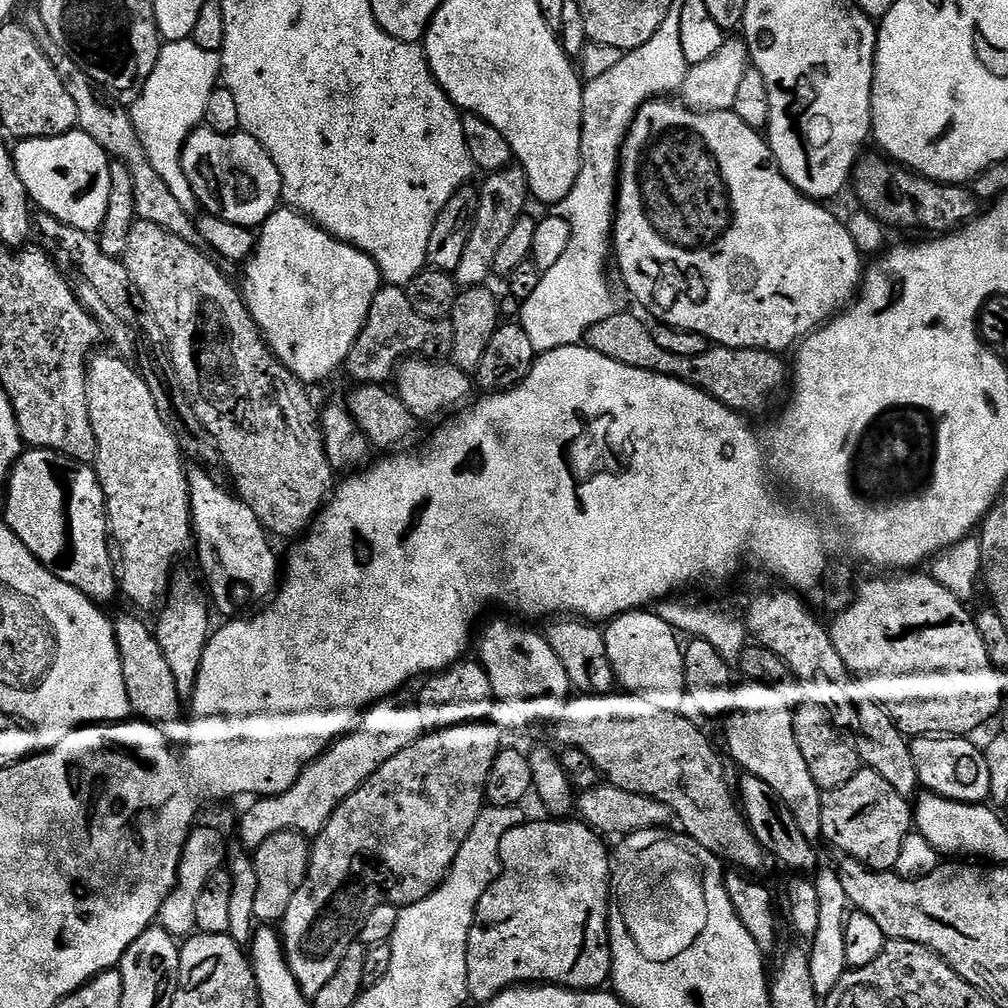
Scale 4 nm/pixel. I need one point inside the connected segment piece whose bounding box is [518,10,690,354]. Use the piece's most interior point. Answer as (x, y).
(574, 293)

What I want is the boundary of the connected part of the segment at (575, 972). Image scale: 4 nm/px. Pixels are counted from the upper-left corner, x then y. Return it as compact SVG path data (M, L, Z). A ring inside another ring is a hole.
M548 818L552 820L529 819L522 825L510 829L502 838L500 846L501 862L503 868L500 876L482 894L482 898L476 903L474 922L468 939L466 950L466 970L468 971L468 994L473 1001L483 1002L492 1000L499 992L505 992L507 988L517 986L535 986L537 984L555 984L557 988L572 988L576 992L595 992L603 989L609 983L612 974L612 943L608 933L608 905L612 891L612 862L610 848L603 844L601 833L572 818Z

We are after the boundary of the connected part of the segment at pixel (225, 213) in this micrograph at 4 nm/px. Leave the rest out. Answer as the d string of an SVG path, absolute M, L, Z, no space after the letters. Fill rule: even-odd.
M207 126L197 128L184 144L182 166L186 178L190 178L190 186L194 190L199 207L204 208L203 211L207 215L216 216L219 220L256 230L266 222L266 218L270 218L272 212L281 207L284 195L282 174L278 174L274 158L270 158L270 154L266 154L263 146L242 130L230 134L218 134Z

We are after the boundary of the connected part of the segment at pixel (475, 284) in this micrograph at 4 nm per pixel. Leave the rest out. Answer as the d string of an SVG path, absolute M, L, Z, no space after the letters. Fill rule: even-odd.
M509 166L489 172L483 177L484 185L479 185L478 210L476 219L472 221L470 238L466 242L466 250L462 250L462 262L454 273L456 283L461 289L479 288L489 283L488 276L493 275L494 258L498 258L498 250L502 242L506 242L514 222L525 215L527 204L530 204L528 179L524 169L519 166Z

